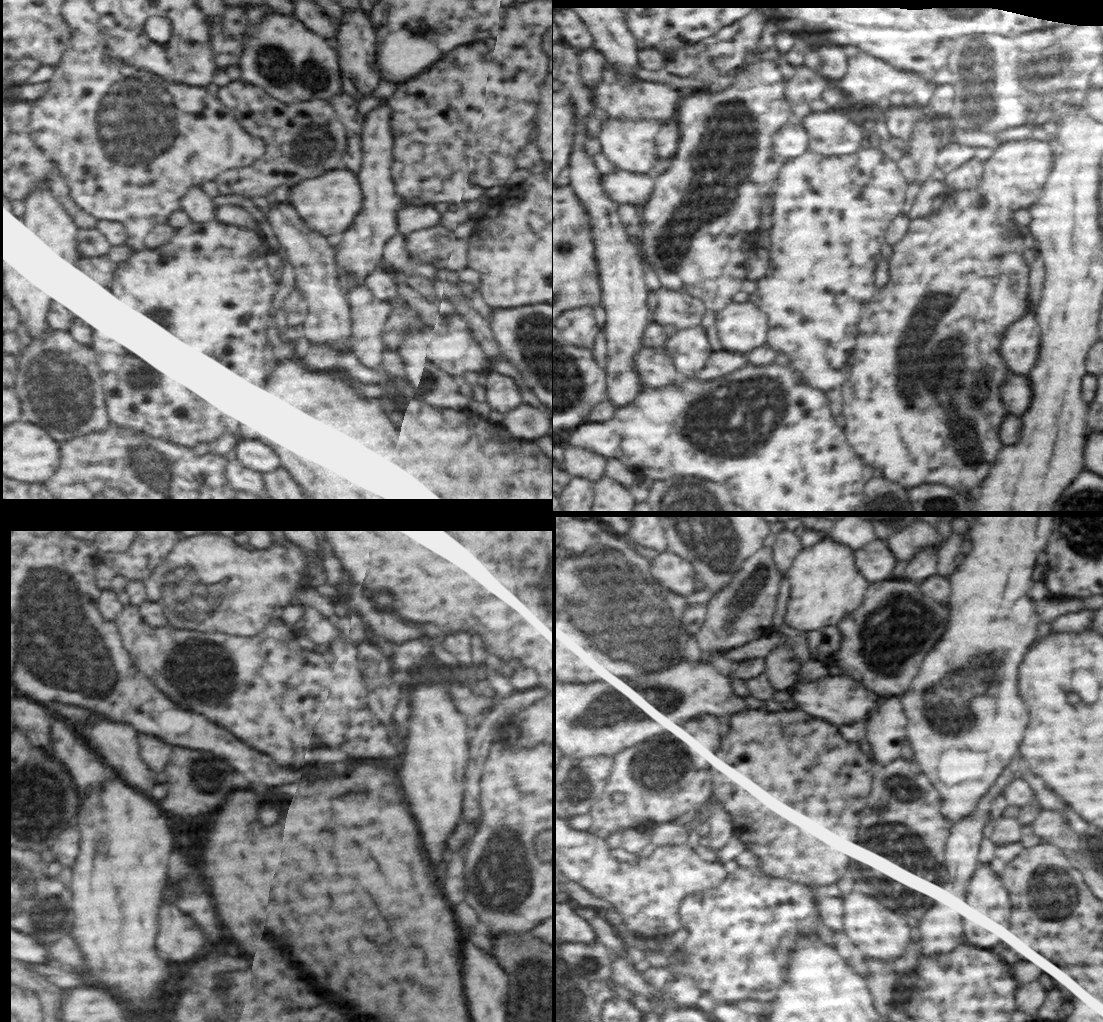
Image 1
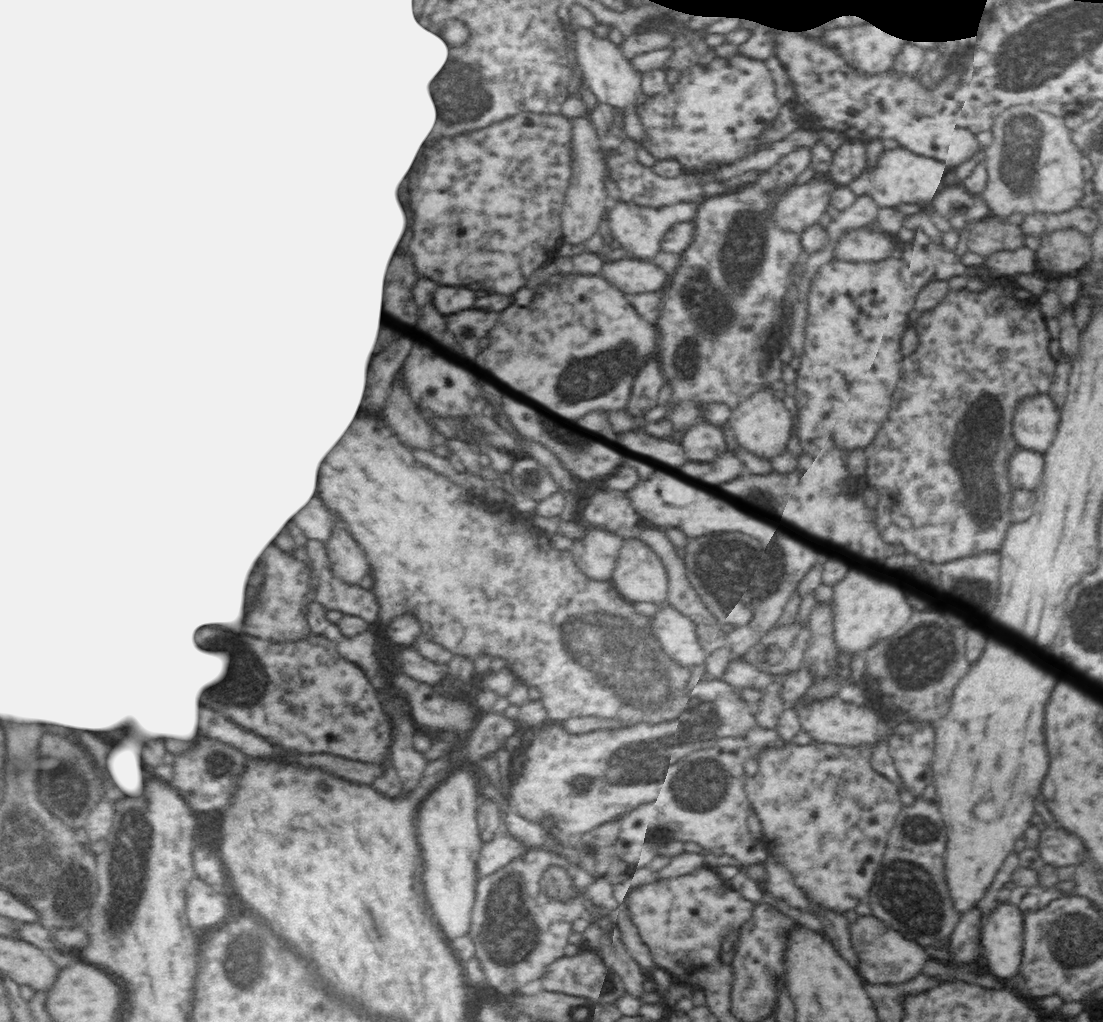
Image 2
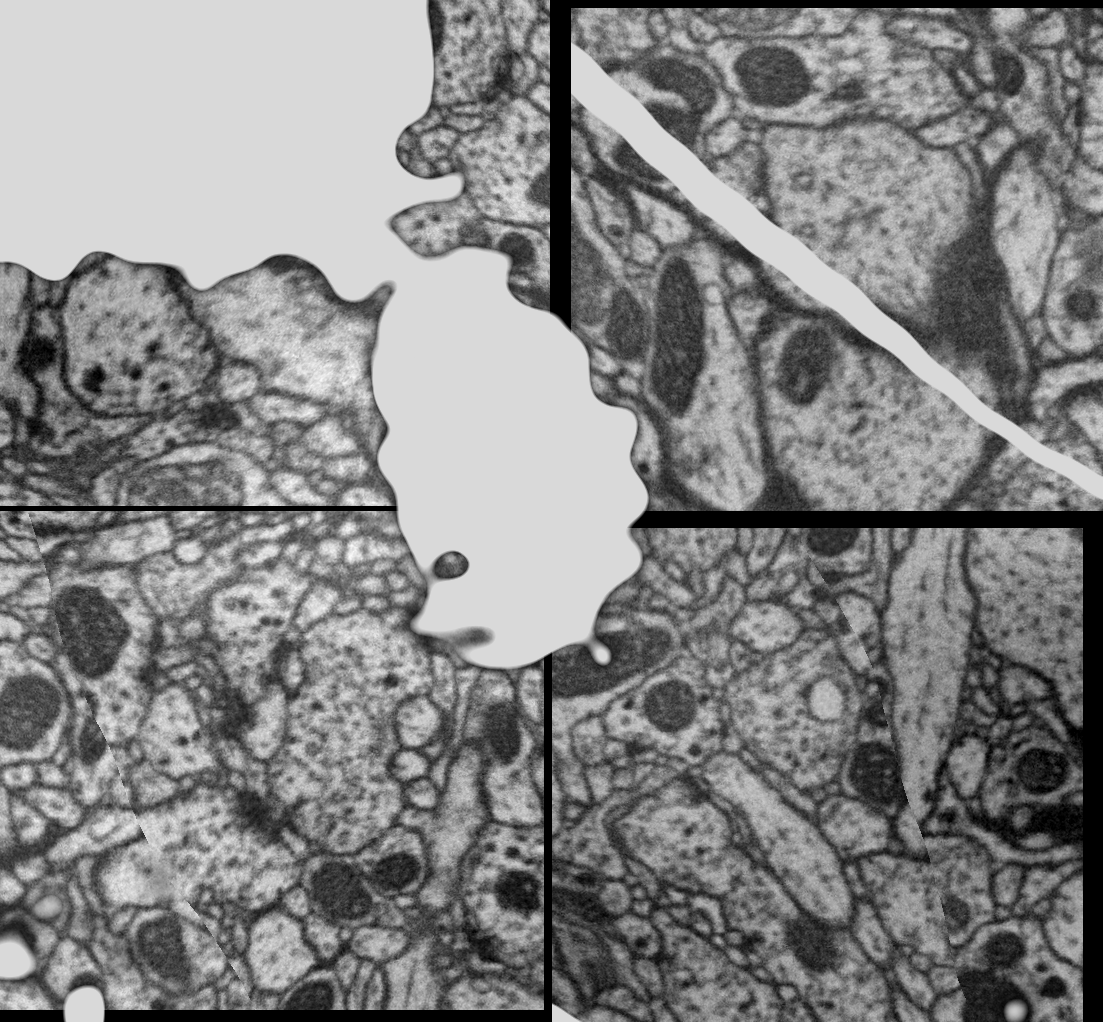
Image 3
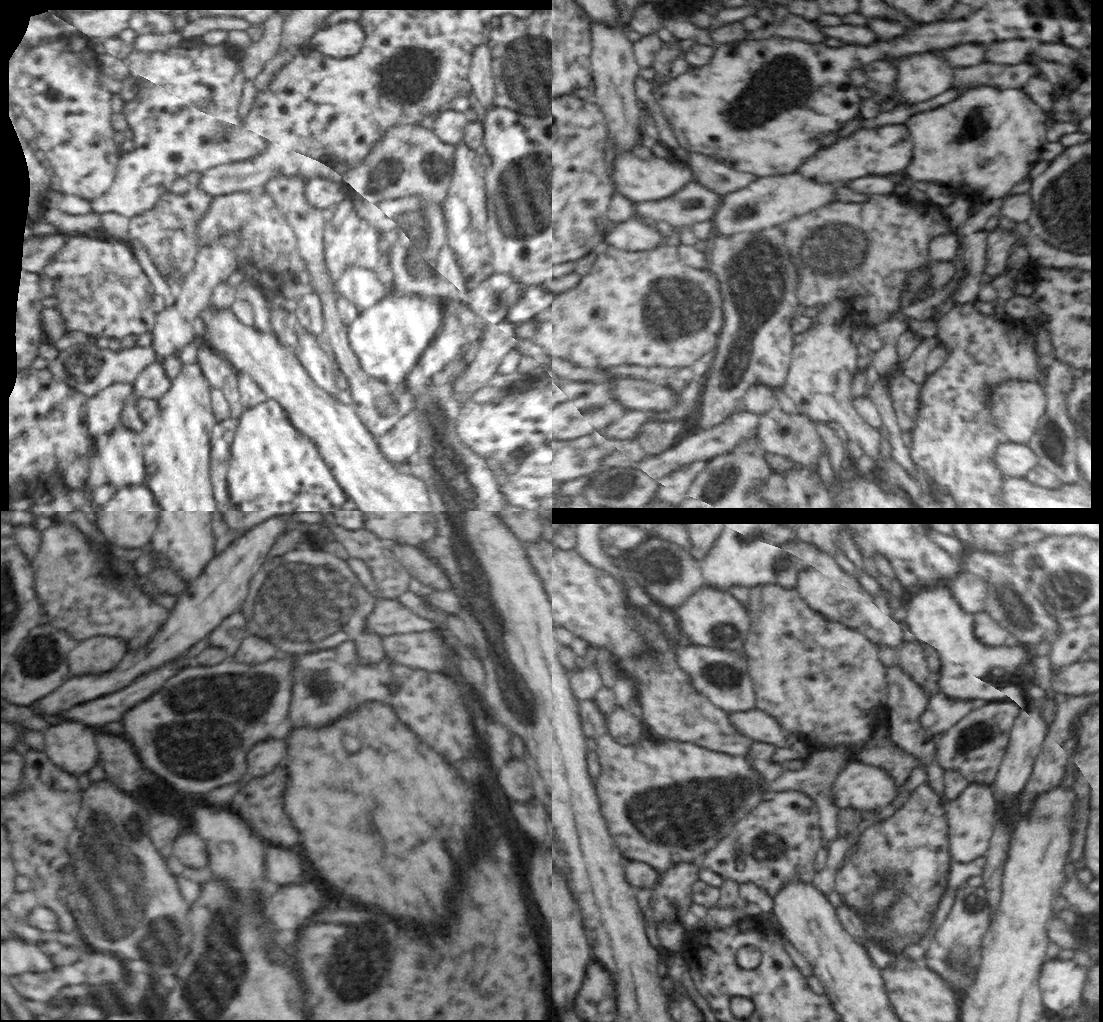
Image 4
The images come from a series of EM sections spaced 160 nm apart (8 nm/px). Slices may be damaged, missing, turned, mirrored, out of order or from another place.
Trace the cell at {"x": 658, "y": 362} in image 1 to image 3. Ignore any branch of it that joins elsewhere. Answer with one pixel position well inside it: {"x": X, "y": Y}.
{"x": 60, "y": 805}

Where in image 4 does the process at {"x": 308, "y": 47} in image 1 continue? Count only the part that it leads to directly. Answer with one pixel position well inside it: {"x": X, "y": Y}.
{"x": 403, "y": 160}

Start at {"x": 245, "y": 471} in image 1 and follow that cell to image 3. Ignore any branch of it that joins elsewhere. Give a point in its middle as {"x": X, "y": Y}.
{"x": 274, "y": 408}

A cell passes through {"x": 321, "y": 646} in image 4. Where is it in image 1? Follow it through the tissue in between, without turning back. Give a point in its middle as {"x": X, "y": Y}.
{"x": 211, "y": 583}

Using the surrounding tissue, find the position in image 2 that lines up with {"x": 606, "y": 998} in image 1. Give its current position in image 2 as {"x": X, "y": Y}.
{"x": 626, "y": 1015}

